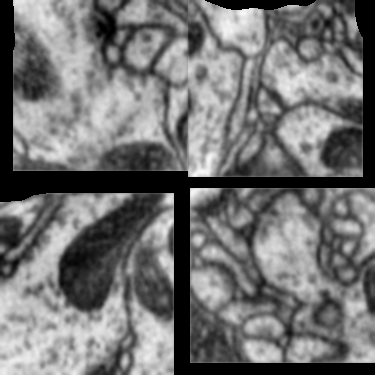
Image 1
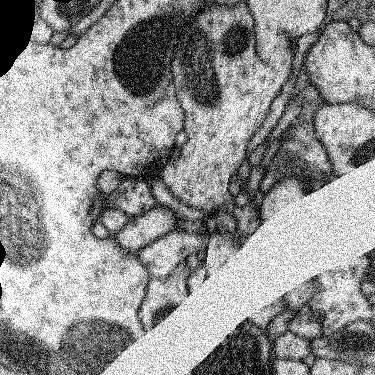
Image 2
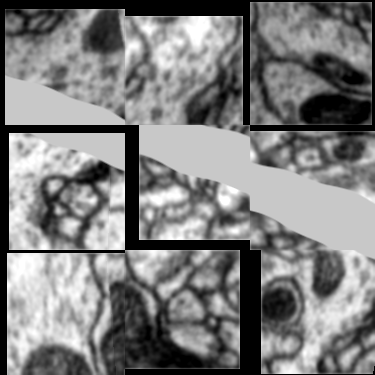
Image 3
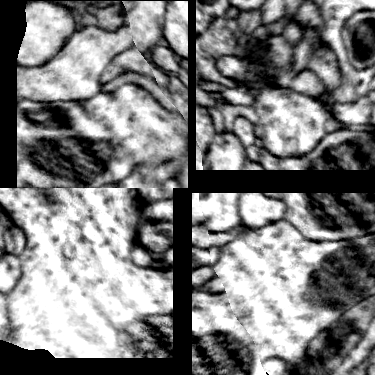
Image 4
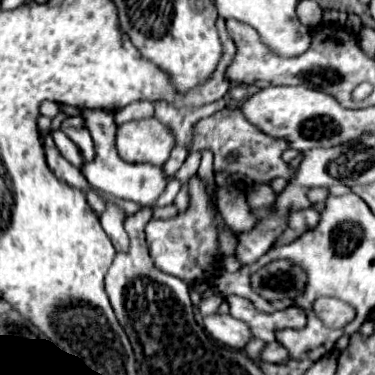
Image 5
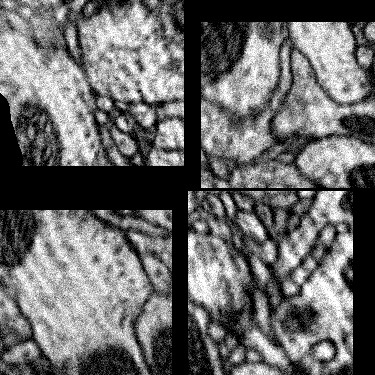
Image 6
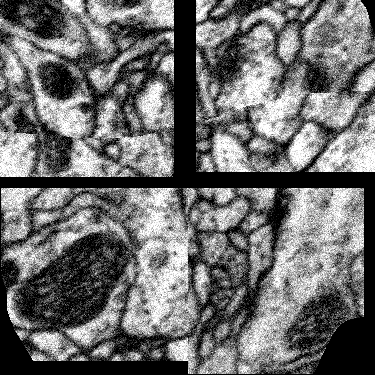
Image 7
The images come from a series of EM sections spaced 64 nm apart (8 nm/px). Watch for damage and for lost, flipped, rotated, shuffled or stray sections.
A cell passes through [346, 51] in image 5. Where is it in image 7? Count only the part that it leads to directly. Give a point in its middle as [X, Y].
[67, 164]

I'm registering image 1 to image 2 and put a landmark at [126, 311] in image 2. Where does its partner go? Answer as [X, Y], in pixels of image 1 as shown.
[153, 131]

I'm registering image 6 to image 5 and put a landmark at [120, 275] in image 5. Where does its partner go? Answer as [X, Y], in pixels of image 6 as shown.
[152, 312]

